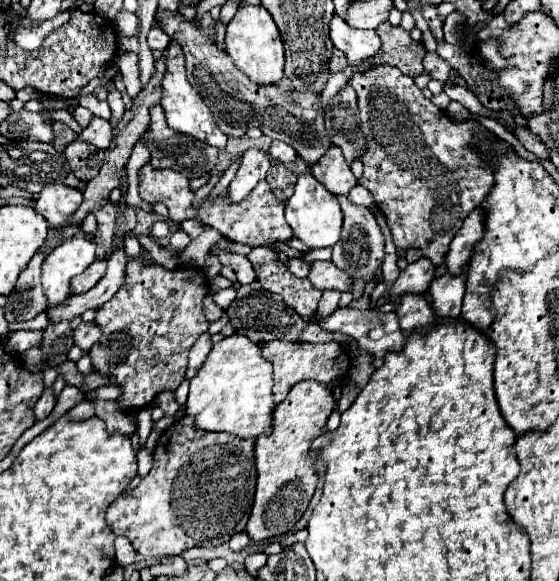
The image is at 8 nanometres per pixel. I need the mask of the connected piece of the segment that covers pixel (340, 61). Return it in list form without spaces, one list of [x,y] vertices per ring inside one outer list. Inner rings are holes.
[[[335,49],[333,55],[331,55],[331,59],[329,59],[329,71],[331,71],[331,73],[339,73],[339,71],[345,69],[345,63],[347,63],[345,55],[341,55],[341,51]]]

